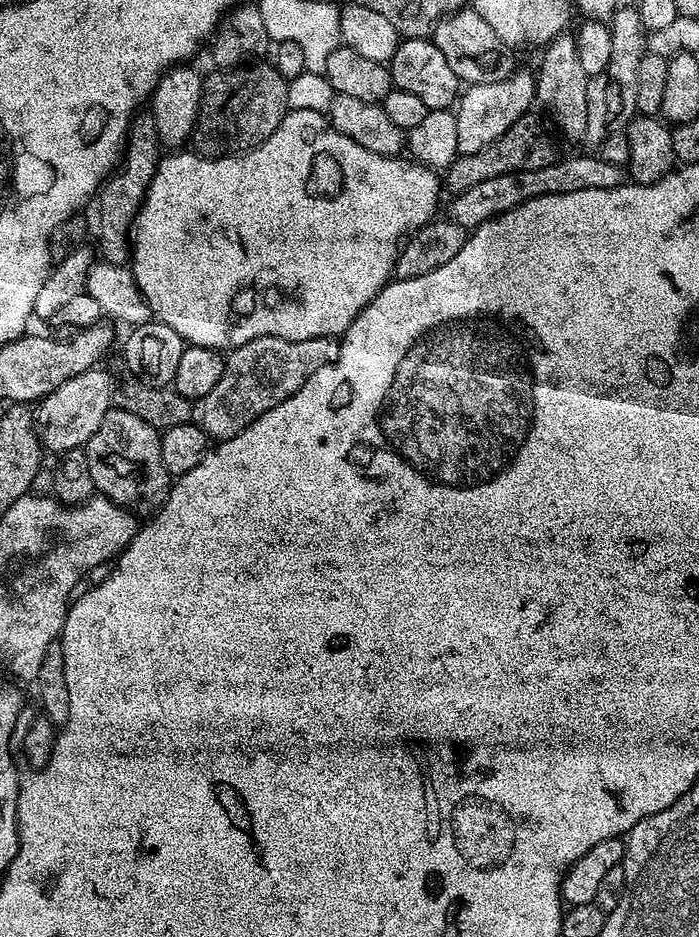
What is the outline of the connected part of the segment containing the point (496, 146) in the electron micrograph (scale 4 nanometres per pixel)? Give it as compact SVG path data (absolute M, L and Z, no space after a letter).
M525 118L519 120L513 128L509 128L504 136L500 136L490 146L486 146L478 154L473 156L463 155L460 161L453 166L446 176L446 184L453 189L453 193L465 192L468 188L475 188L484 180L495 176L506 176L510 172L525 172L535 168L545 168L557 163L556 140L548 133L548 128L540 120Z

